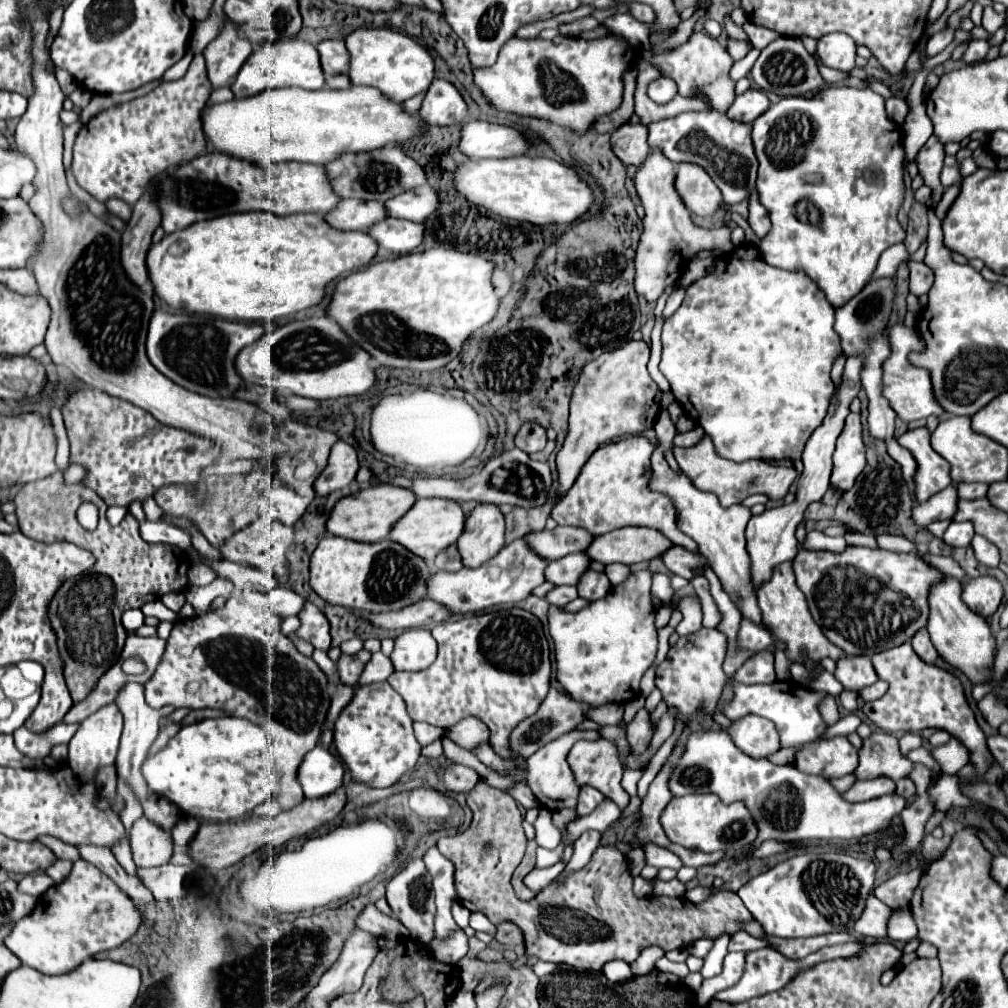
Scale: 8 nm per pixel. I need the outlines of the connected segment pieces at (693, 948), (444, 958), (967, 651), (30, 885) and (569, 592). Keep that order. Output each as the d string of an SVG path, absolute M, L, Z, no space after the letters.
M700 939L687 947L688 952L696 957L704 958L714 945L712 939Z
M456 931L450 939L446 941L438 941L434 939L430 943L430 949L434 953L434 957L442 963L450 963L456 965L466 953L468 953L468 937L464 935L464 931Z
M944 575L942 581L938 581L938 585L932 585L928 605L930 605L928 633L930 633L930 639L932 639L934 647L938 649L938 653L948 663L962 669L974 685L986 681L990 677L990 669L994 663L996 641L988 629L986 619L982 615L970 611L970 607L962 601L962 583L956 577Z
M42 873L42 875L26 875L26 877L22 877L20 881L18 881L18 889L20 889L20 893L28 893L28 895L32 895L32 897L42 897L42 893L46 891L46 889L50 889L54 885L54 881L46 875L46 873Z
M562 585L562 587L556 587L552 589L548 595L546 595L546 601L552 603L552 605L566 605L570 601L574 601L578 597L578 589L574 585Z

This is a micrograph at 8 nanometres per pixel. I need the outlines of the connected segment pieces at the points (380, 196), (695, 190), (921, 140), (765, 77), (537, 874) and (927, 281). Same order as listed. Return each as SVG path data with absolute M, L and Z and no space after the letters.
M386 147L370 153L348 153L342 155L338 161L332 161L326 165L326 171L332 179L334 191L340 197L356 197L356 199L376 199L376 201L388 201L390 197L396 197L398 193L416 189L418 185L426 183L426 169L416 163L412 157L404 155L398 147Z
M690 163L678 165L676 189L684 199L686 207L700 217L712 215L722 201L720 189L714 185L710 175L698 165Z
M958 31L956 33L956 39L954 43L938 53L936 57L932 57L930 61L924 63L924 69L916 75L914 79L914 85L910 87L908 95L906 95L906 101L908 101L908 115L902 123L902 133L904 133L904 169L908 169L908 165L914 161L916 153L920 151L920 147L928 141L928 137L932 135L932 123L928 121L928 115L926 115L926 103L924 103L924 81L926 81L926 75L932 67L936 67L938 63L946 61L950 57L950 51L956 47L956 43L960 43L962 39L966 39L968 33L966 31Z
M779 37L772 41L768 47L764 47L760 51L760 57L756 59L752 71L750 71L752 81L764 89L764 91L772 91L776 95L804 95L810 93L818 87L824 85L820 73L818 73L818 61L816 57L812 57L800 39L792 39L792 37Z
M556 863L556 865L552 865L552 867L546 867L546 869L534 869L534 873L528 873L526 875L526 879L524 879L524 883L526 883L526 887L530 887L530 889L534 889L536 893L538 891L542 891L544 887L548 887L556 877L558 877L558 873L564 869L564 863Z
M906 261L908 269L910 269L910 293L920 297L920 295L926 295L930 289L932 289L932 283L934 283L934 275L930 271L930 267L926 267L924 263L918 263L918 261Z

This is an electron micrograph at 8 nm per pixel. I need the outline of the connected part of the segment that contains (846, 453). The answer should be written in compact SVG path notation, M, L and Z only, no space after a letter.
M850 413L846 417L846 425L836 443L834 453L834 469L832 469L832 485L838 485L842 491L854 487L858 473L866 467L866 445L862 439L862 423L860 415Z

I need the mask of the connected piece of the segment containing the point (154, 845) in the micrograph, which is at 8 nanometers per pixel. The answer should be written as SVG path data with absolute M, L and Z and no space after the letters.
M140 817L128 831L128 841L136 867L158 867L166 865L172 857L170 833Z

